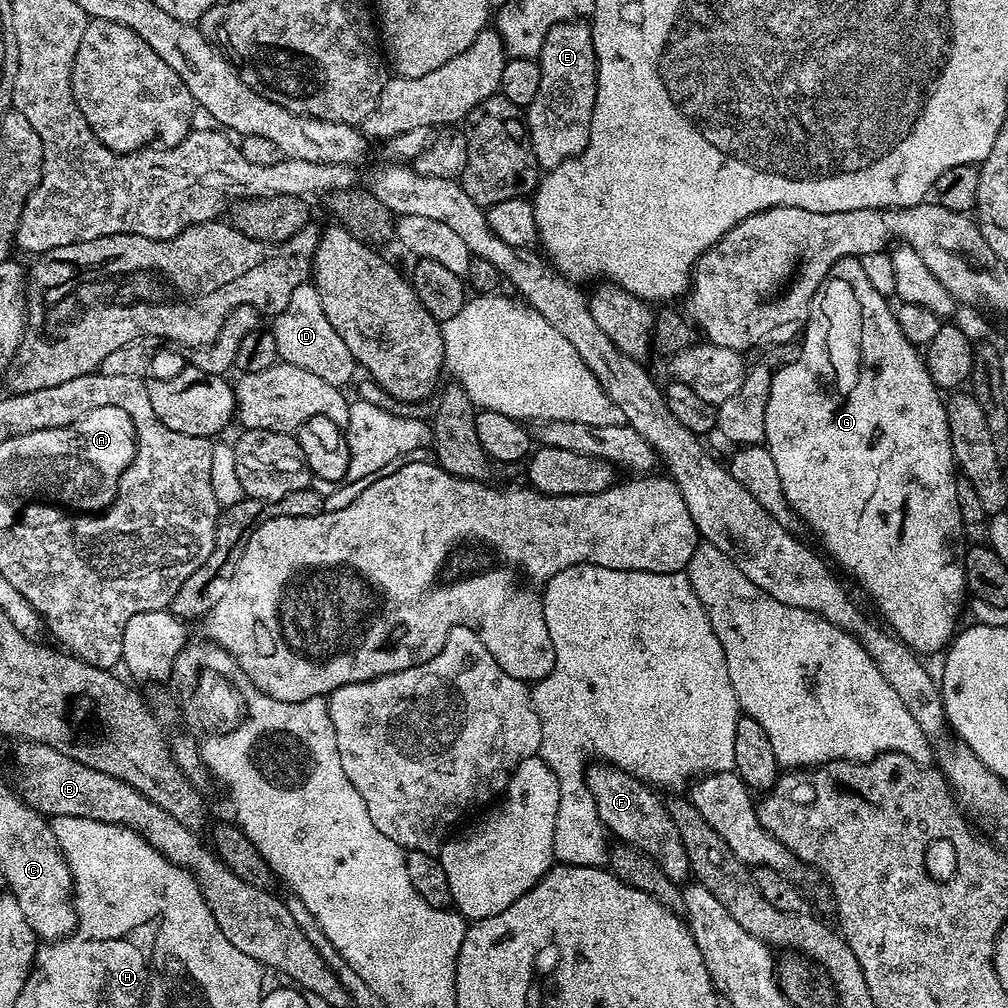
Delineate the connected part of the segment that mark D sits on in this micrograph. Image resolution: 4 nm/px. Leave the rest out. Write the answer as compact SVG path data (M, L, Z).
M309 282L298 286L294 294L290 294L290 302L286 302L286 310L282 310L271 321L270 330L274 340L278 342L280 360L290 366L302 366L302 370L310 370L317 378L323 378L337 386L345 386L358 372L355 358L346 350L346 342L338 338L338 330L330 326L326 319L326 310L322 310L322 298L318 298L315 284Z

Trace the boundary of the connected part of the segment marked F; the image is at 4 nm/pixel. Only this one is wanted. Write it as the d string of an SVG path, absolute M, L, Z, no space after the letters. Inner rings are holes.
M601 762L597 768L589 767L586 779L590 794L594 798L594 806L598 806L600 821L617 841L654 858L654 862L658 862L660 869L672 880L684 882L689 879L686 846L682 846L678 826L674 826L674 818L670 818L665 801L660 801L655 796L657 793L649 785L631 772L625 772L624 769L607 762Z

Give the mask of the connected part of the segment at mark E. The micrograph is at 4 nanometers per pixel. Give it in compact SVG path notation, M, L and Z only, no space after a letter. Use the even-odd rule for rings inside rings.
M579 19L556 24L545 34L538 63L542 74L542 86L538 86L538 95L526 109L526 119L536 163L541 169L547 170L556 168L559 164L568 164L573 160L586 147L592 133L592 115L596 101L596 55L591 27Z

